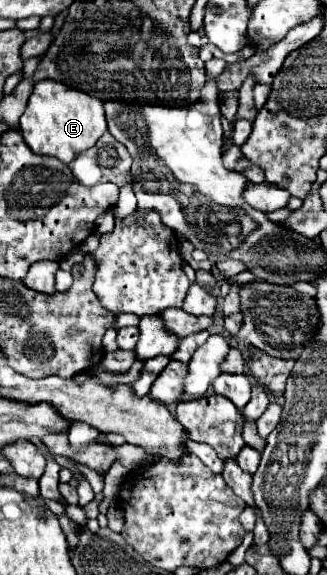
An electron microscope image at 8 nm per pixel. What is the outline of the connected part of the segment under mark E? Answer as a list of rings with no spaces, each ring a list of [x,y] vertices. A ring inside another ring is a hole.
[[[50,78],[34,82],[34,92],[30,94],[28,106],[20,118],[20,132],[30,150],[34,154],[54,156],[66,164],[80,152],[94,146],[94,142],[98,142],[106,130],[108,126],[102,100]]]

